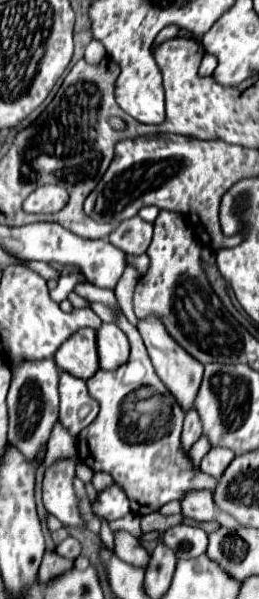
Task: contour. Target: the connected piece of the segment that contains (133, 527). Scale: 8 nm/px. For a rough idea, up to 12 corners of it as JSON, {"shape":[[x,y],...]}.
{"shape":[[129,513],[125,519],[111,523],[111,529],[125,529],[137,539],[143,531],[139,515]]}

